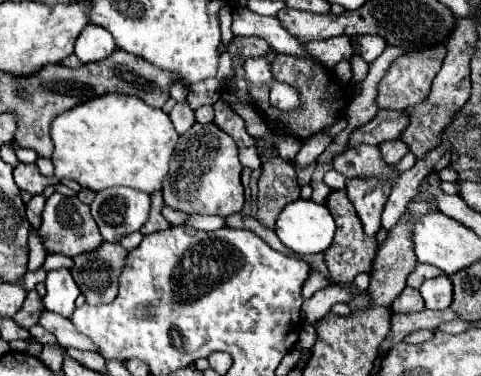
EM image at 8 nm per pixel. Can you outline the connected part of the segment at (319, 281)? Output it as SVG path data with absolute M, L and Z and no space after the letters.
M312 271L312 273L308 275L308 279L306 279L306 283L304 283L302 295L304 295L304 299L310 299L318 289L324 289L324 287L328 287L328 285L330 285L330 279L326 279L326 275Z

